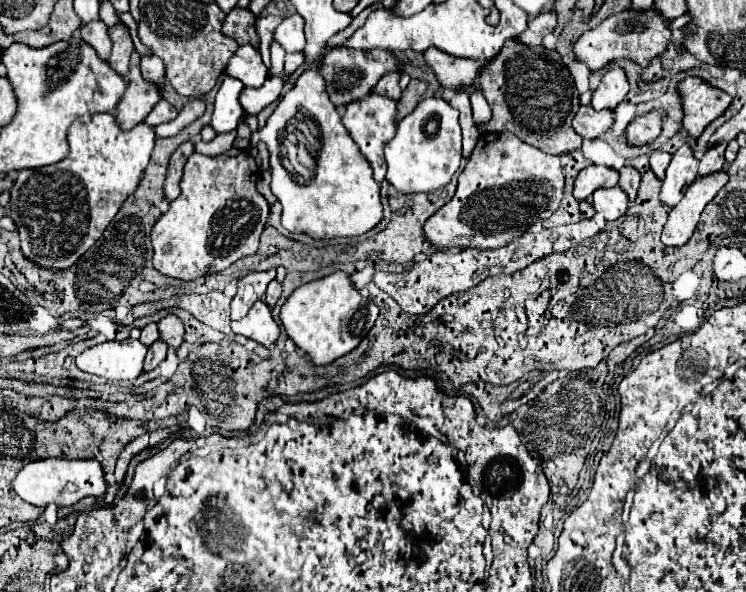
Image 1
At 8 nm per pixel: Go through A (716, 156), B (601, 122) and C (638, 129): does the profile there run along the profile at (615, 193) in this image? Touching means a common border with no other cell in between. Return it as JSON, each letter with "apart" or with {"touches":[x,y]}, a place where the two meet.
{"A":"apart","B":"apart","C":"apart"}

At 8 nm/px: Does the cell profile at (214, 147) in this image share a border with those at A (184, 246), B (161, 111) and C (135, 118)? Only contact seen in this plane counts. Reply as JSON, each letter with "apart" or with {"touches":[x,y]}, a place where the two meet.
{"A":{"touches":[213,155]},"B":"apart","C":"apart"}

